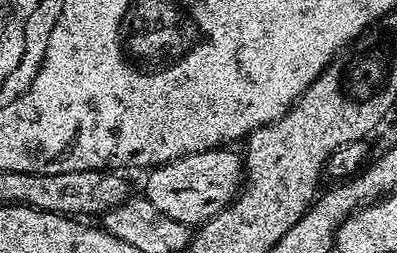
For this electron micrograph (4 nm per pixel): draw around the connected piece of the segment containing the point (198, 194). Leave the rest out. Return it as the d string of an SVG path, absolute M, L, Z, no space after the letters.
M215 149L191 155L181 155L170 163L153 168L146 179L144 198L156 205L160 213L187 225L207 223L235 202L244 183L244 159L234 149Z

